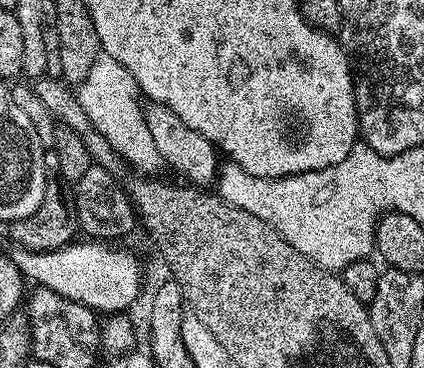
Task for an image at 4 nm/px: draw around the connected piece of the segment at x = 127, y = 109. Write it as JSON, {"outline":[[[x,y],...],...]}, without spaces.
{"outline":[[[101,55],[90,66],[90,74],[78,85],[78,95],[82,110],[86,110],[86,118],[94,122],[98,134],[114,146],[114,150],[124,159],[129,169],[140,174],[156,174],[159,168],[165,167],[162,154],[158,154],[158,146],[154,146],[154,137],[150,134],[150,126],[144,117],[145,105],[140,104],[142,93],[134,74],[122,66],[114,58]]]}

